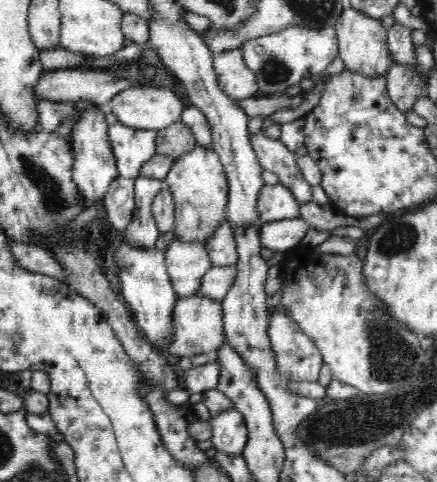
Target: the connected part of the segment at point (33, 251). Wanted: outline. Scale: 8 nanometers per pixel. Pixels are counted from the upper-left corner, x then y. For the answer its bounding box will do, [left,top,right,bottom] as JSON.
[9,239,68,284]

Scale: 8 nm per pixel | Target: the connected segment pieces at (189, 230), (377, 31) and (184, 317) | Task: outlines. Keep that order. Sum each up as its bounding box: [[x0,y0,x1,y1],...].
[[164,146,229,244],[334,6,396,77],[161,294,225,357]]

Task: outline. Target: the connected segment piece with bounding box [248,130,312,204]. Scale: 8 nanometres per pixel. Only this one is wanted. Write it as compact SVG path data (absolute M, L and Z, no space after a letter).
M258 131L249 135L253 150L258 156L258 163L263 170L274 172L279 183L291 190L298 203L312 202L312 186L306 182L297 166L297 156L280 139L272 140Z

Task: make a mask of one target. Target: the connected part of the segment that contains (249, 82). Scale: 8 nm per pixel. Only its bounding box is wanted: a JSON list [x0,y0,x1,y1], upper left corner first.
[213,49,258,100]

